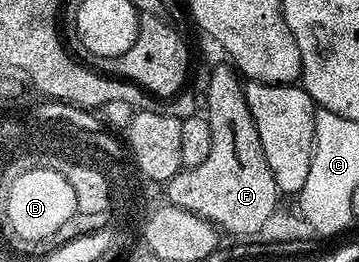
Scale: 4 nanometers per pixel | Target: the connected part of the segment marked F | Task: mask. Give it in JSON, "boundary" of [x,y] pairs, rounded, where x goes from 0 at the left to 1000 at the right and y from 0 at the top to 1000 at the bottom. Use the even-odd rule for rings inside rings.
{"boundary":[[[632,240],[613,244],[582,271],[571,359],[571,416],[585,466],[585,603],[563,618],[563,634],[518,641],[465,691],[465,775],[507,802],[526,805],[602,863],[616,889],[638,885],[657,908],[702,908],[730,878],[738,844],[749,840],[774,790],[774,721],[763,695],[763,664],[752,664],[752,634],[741,618],[741,588],[730,573],[730,542],[719,527],[719,481],[708,481],[708,450],[696,435],[696,405],[685,405],[680,321],[655,256]]]}

